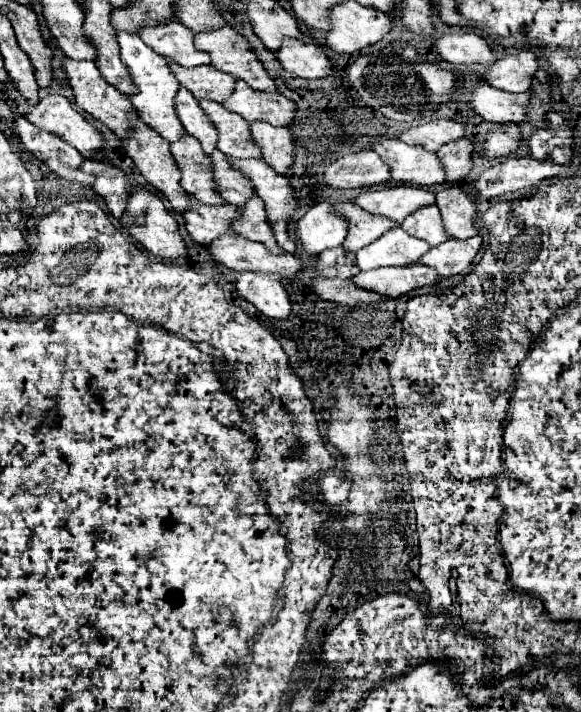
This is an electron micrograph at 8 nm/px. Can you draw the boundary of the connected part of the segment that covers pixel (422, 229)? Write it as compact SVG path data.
M429 205L429 207L419 209L417 213L409 215L409 217L401 223L401 227L403 227L409 235L427 241L431 247L441 245L441 243L445 243L445 241L451 239L451 237L445 233L441 213L439 213L439 209L437 209L435 205Z

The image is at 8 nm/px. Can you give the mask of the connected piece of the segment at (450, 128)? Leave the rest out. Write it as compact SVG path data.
M439 119L439 121L431 121L425 125L417 125L407 129L401 139L409 145L421 145L429 151L437 151L441 145L457 141L465 135L465 127L457 121L447 121L447 119Z

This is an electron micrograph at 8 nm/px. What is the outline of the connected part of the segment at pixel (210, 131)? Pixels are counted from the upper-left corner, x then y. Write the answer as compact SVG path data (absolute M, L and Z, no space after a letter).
M179 89L175 103L177 103L177 115L179 115L185 131L203 145L203 151L207 155L211 155L217 145L217 129L215 129L213 121L205 115L199 101L187 89Z

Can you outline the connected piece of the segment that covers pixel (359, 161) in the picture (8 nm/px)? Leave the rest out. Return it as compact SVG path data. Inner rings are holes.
M369 149L345 155L331 163L325 171L325 181L337 189L377 187L391 181L391 169Z

